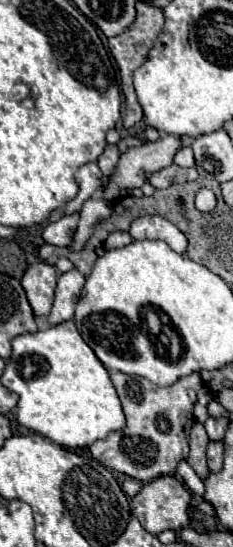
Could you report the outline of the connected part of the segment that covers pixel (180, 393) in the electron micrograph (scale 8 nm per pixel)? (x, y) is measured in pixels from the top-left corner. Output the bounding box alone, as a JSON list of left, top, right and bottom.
[89,372,203,482]

